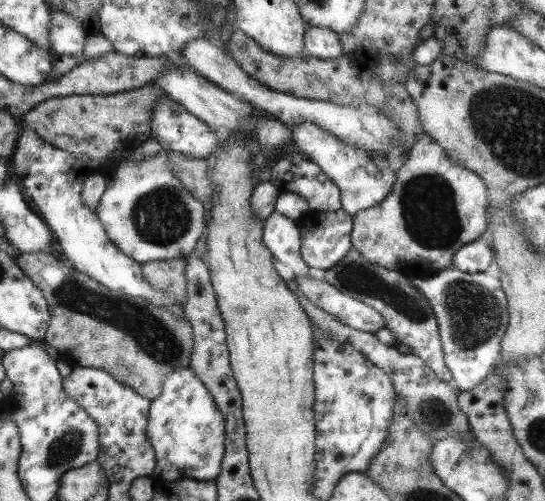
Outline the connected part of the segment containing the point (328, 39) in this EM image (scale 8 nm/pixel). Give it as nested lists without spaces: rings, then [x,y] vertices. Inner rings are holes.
[[[306,26],[303,42],[307,55],[319,60],[335,59],[344,53],[338,34],[327,28]]]

